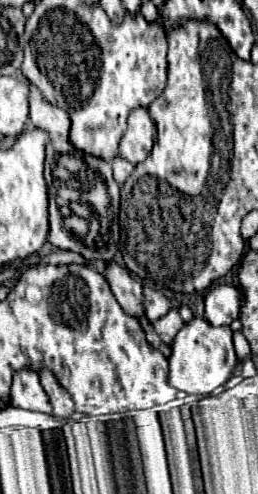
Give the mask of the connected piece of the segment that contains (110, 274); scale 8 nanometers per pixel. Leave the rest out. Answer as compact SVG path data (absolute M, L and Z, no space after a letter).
M109 261L103 269L103 275L115 295L115 299L119 301L119 305L129 311L129 315L141 319L141 283L137 283L135 279L131 279L131 275L121 267L117 265L115 261Z

